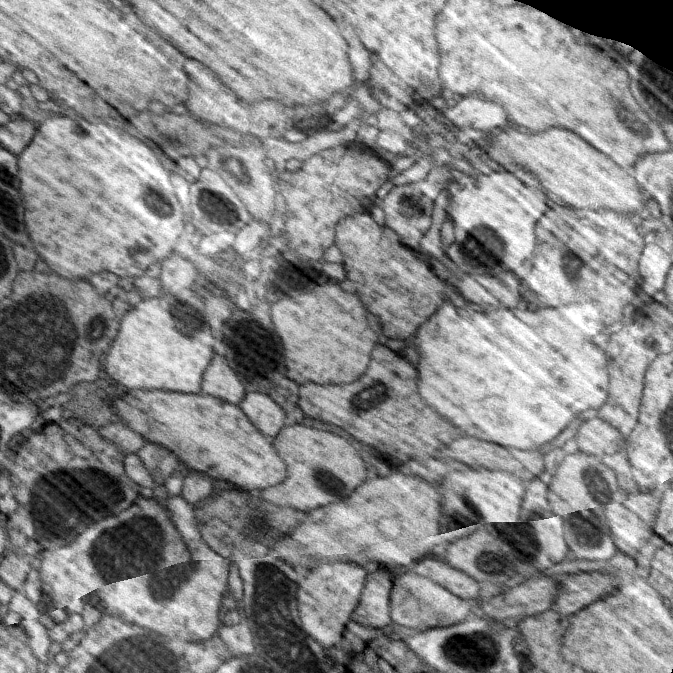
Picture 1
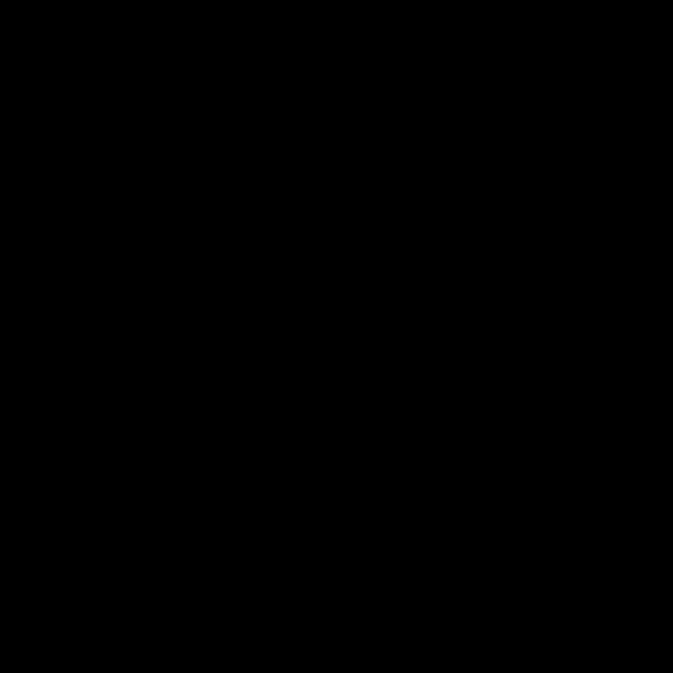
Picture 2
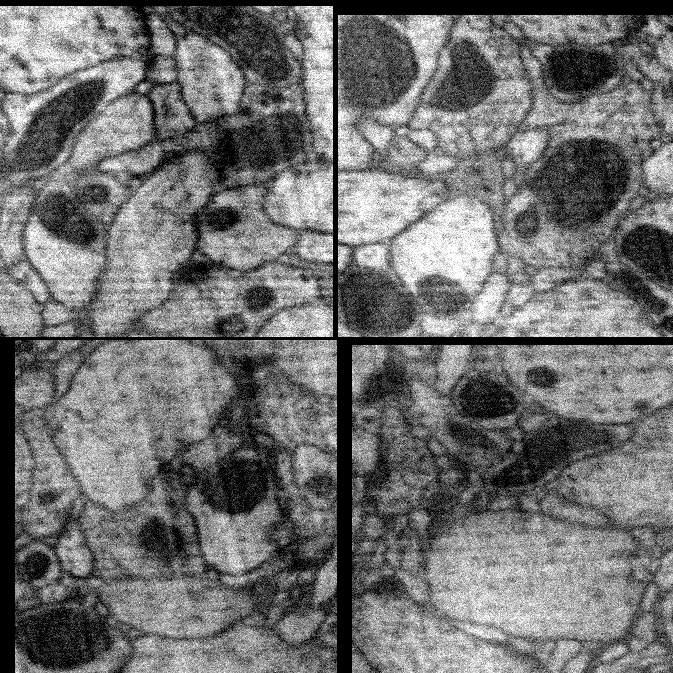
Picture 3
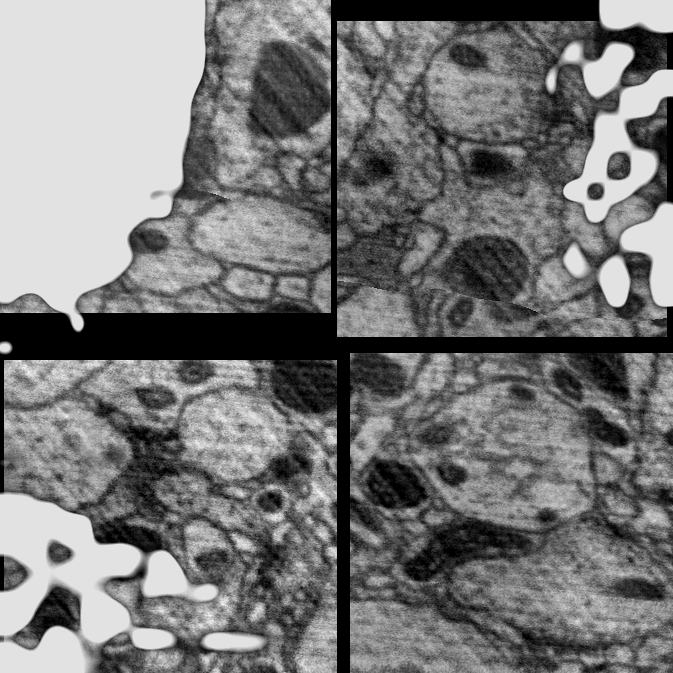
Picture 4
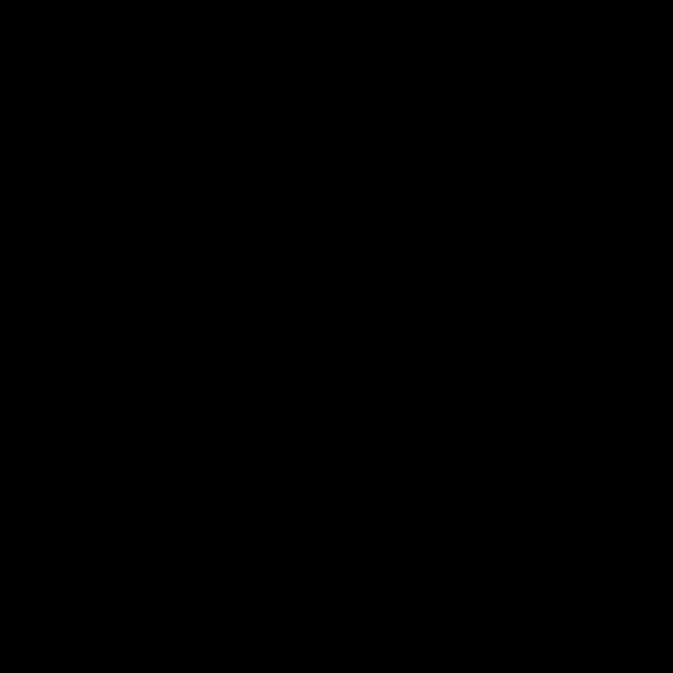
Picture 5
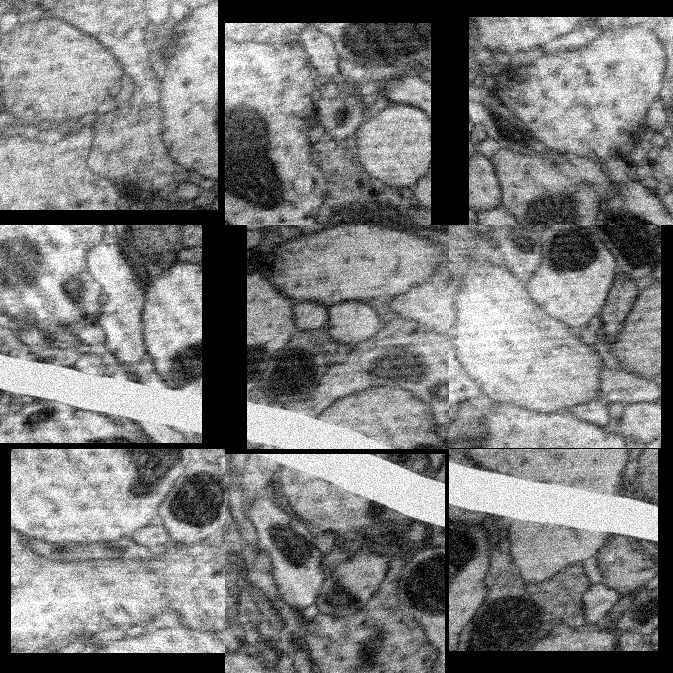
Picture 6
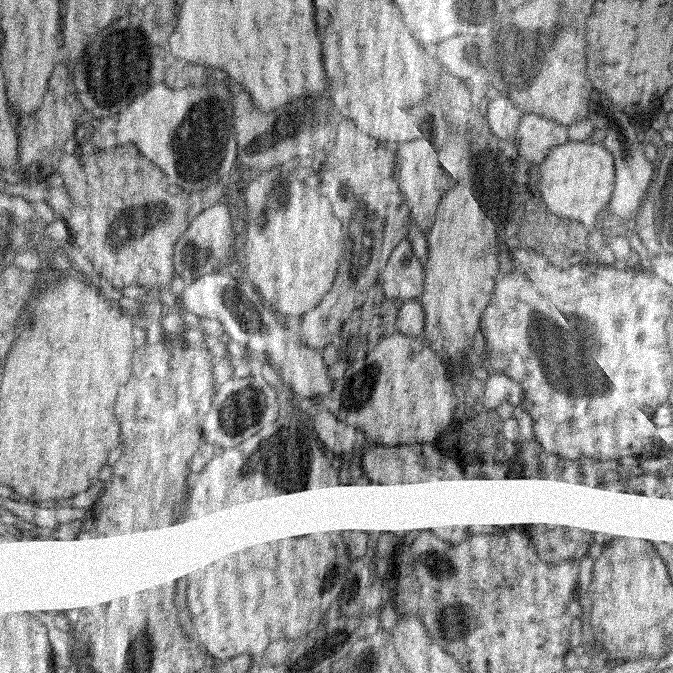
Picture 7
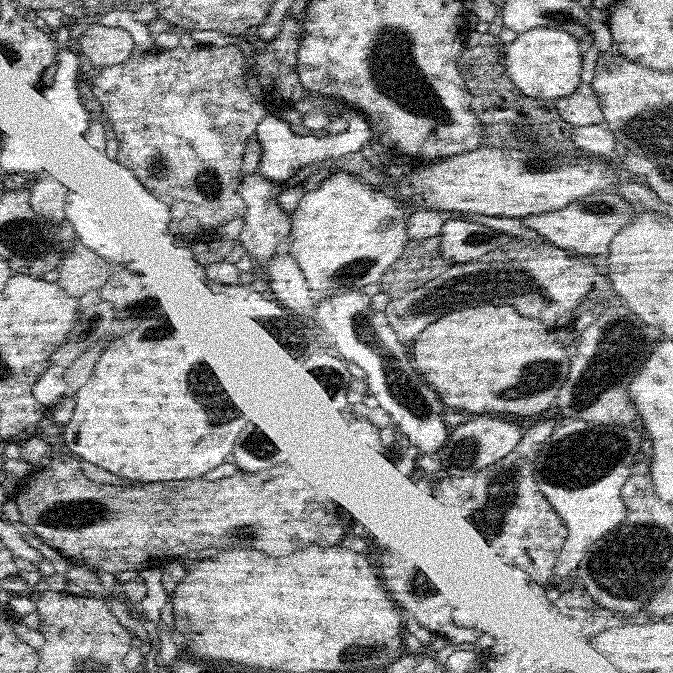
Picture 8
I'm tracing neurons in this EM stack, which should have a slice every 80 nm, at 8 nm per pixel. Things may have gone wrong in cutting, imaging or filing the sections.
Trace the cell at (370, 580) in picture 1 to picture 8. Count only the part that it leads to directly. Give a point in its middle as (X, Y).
(582, 110)

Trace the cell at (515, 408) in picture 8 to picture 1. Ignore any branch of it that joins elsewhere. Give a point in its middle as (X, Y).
(326, 338)

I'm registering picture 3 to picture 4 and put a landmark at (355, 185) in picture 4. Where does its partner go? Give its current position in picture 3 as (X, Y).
(445, 105)

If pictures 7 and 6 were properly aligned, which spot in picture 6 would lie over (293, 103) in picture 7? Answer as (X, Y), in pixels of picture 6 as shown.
(494, 443)

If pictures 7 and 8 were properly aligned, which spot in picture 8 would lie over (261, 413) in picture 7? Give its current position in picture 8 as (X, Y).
(314, 369)

